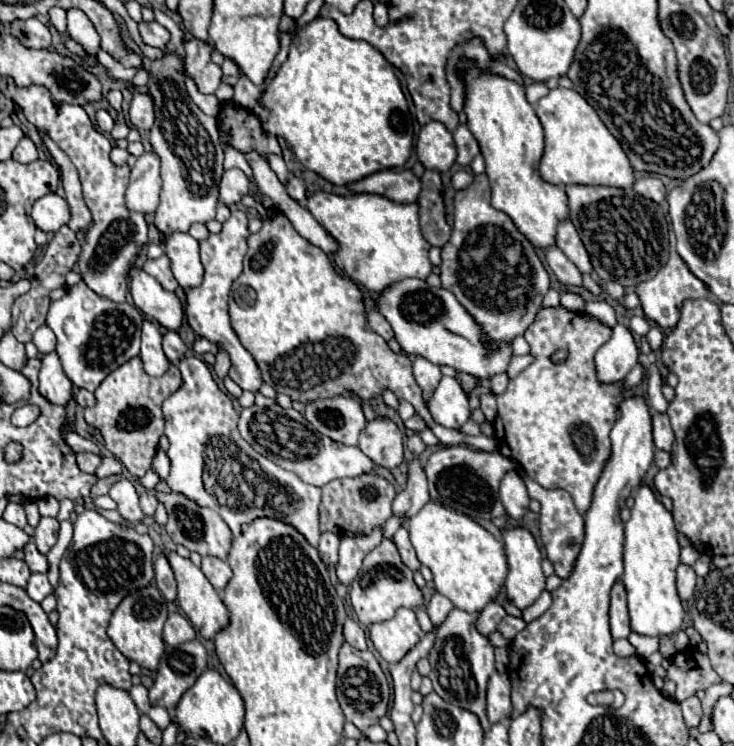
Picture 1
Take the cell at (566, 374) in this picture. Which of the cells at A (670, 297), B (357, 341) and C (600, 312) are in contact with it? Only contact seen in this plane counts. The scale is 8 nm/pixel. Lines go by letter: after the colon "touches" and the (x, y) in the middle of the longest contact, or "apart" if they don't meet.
A: apart
B: touches (495, 443)
C: touches (596, 320)

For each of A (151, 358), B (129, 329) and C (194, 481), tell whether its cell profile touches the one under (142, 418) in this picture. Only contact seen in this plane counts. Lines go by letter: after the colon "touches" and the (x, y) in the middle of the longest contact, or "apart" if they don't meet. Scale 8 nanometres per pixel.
A: touches (148, 373)
B: touches (114, 370)
C: touches (170, 395)

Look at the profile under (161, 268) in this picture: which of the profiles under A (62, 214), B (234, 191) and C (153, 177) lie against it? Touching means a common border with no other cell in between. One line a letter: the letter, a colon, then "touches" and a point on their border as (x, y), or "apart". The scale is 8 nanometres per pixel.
A: apart
B: apart
C: apart

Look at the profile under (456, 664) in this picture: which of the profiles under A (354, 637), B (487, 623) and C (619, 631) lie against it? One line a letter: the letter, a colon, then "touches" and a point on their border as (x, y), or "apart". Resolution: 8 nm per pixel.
A: apart
B: touches (477, 630)
C: apart

